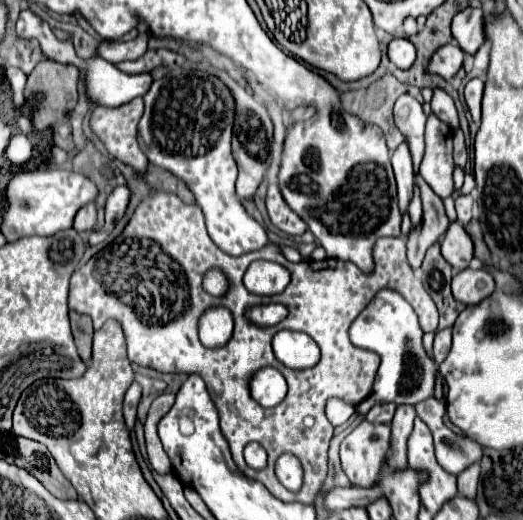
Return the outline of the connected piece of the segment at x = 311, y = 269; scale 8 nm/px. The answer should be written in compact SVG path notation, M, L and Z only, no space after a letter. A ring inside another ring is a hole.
M150 189L150 193L134 209L122 233L84 267L72 273L68 307L80 315L92 317L94 329L102 327L108 319L116 319L122 325L128 359L132 363L154 367L164 373L198 373L204 379L212 401L216 403L220 431L228 441L238 469L246 477L260 481L280 501L314 503L328 473L328 445L334 431L324 413L326 401L330 397L338 397L344 403L358 405L370 393L370 383L374 381L380 365L380 357L374 351L360 349L350 343L348 329L352 321L380 289L392 289L404 295L414 307L424 333L438 329L438 311L408 265L404 239L378 239L373 257L375 268L372 275L362 275L354 263L342 259L302 261L294 265L282 255L280 245L276 243L268 243L264 249L242 257L230 257L222 253L208 237L204 215L198 205L188 205L174 193ZM256 259L276 261L292 273L292 281L286 291L274 297L248 293L248 289L242 285L242 275ZM138 267L152 267L154 271L152 303L146 303L150 297L142 295L142 279L146 279L146 271L138 271ZM208 269L220 269L226 275L228 291L222 297L208 299L208 293L202 289L202 279ZM268 303L288 305L290 315L272 327L260 327L246 319L246 311L250 307ZM210 305L224 305L234 315L234 335L224 347L218 349L206 349L198 339L198 315ZM280 329L310 335L322 353L318 365L304 371L284 367L272 353L272 337ZM262 367L278 369L288 381L288 397L275 408L256 405L248 391L248 381ZM250 441L258 441L268 453L268 467L262 471L250 469L242 457L242 451ZM282 453L296 455L304 465L304 485L296 493L280 485L274 473L274 463Z

